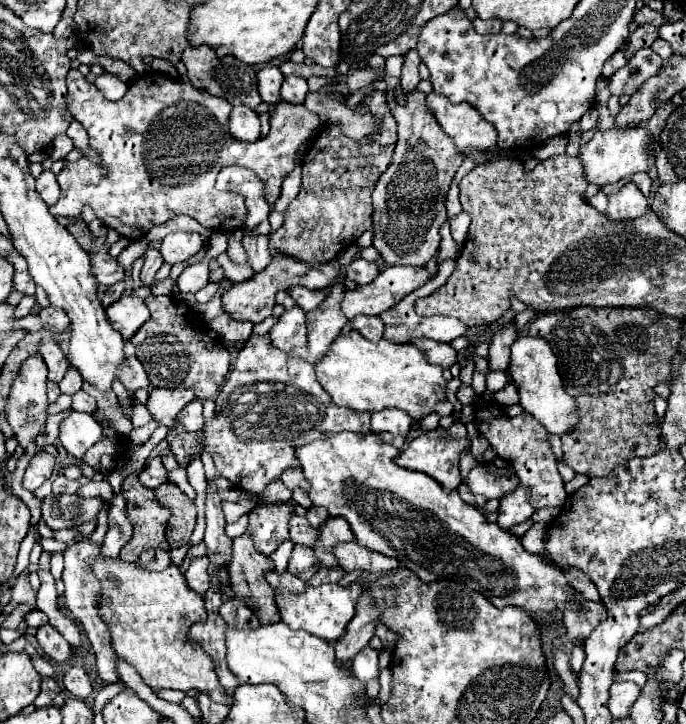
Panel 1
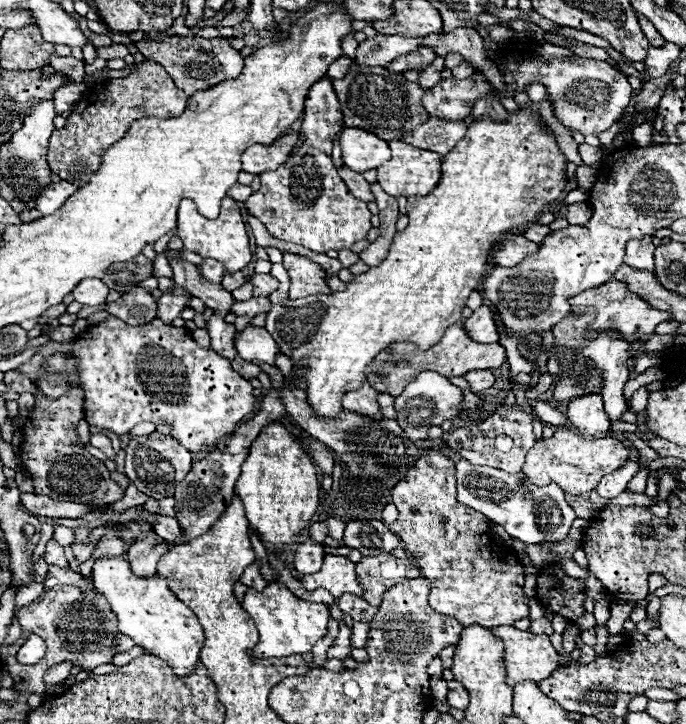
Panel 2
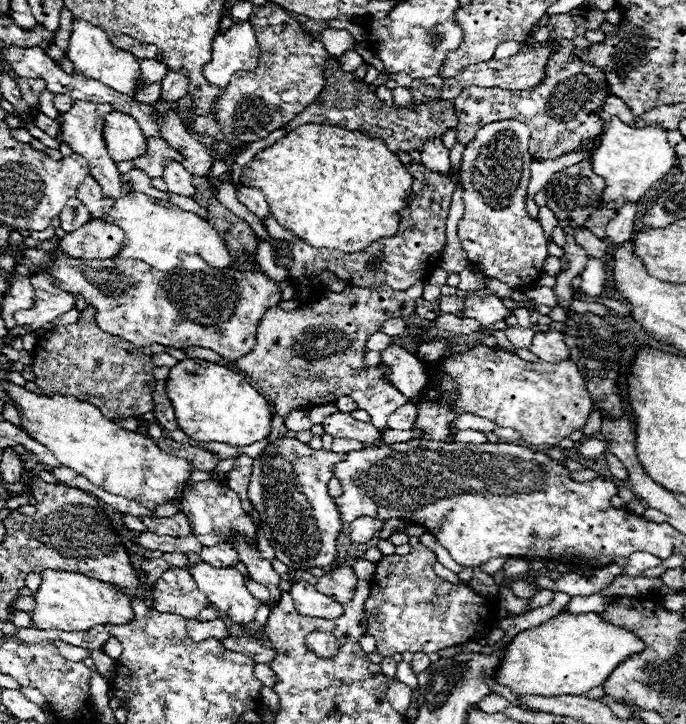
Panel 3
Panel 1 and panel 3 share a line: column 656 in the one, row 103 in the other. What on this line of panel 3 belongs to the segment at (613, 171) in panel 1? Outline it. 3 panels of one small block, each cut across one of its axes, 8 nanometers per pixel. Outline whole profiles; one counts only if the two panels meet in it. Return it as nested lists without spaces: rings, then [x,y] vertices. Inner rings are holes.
[[[74,20],[72,22],[72,34],[70,34],[70,44],[68,44],[66,56],[74,64],[76,72],[84,74],[86,78],[100,80],[102,84],[106,84],[108,88],[112,88],[116,92],[134,94],[138,102],[152,104],[152,102],[156,102],[160,98],[160,84],[144,86],[142,92],[138,92],[138,94],[134,92],[134,84],[140,78],[140,68],[138,68],[136,58],[130,52],[124,52],[124,50],[118,50],[116,46],[112,46],[108,42],[108,34],[104,30],[92,26],[92,24],[88,24],[86,20]]]

